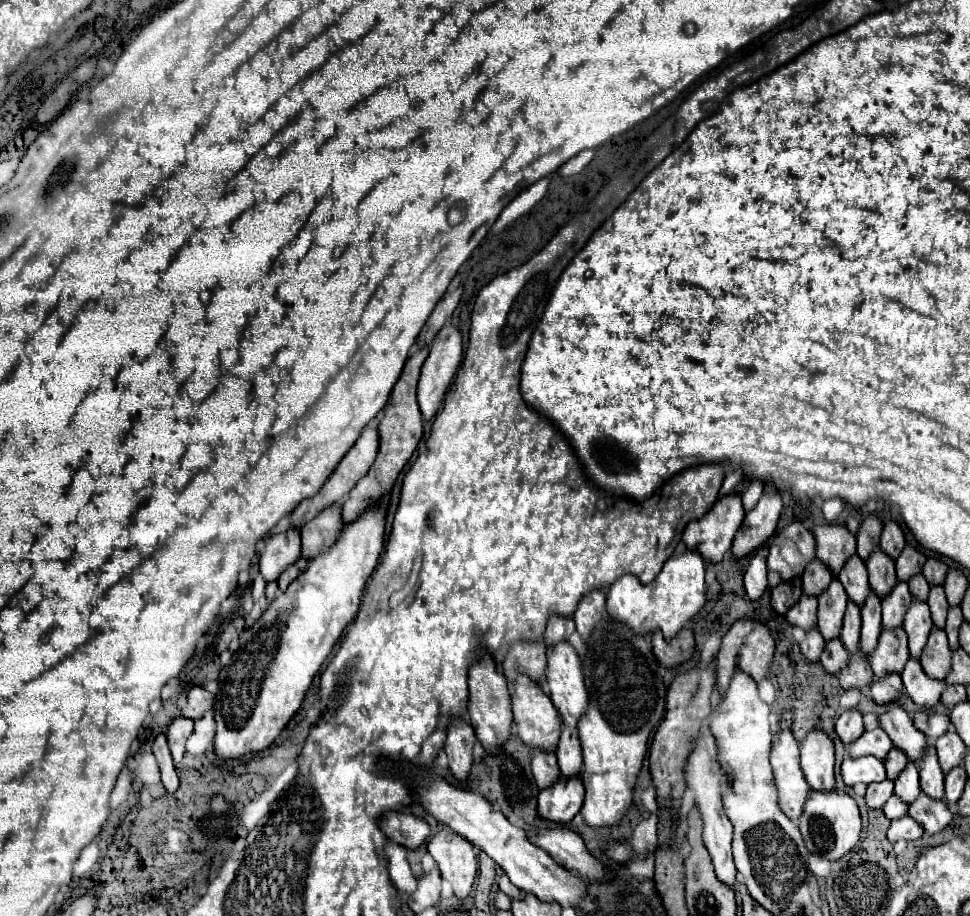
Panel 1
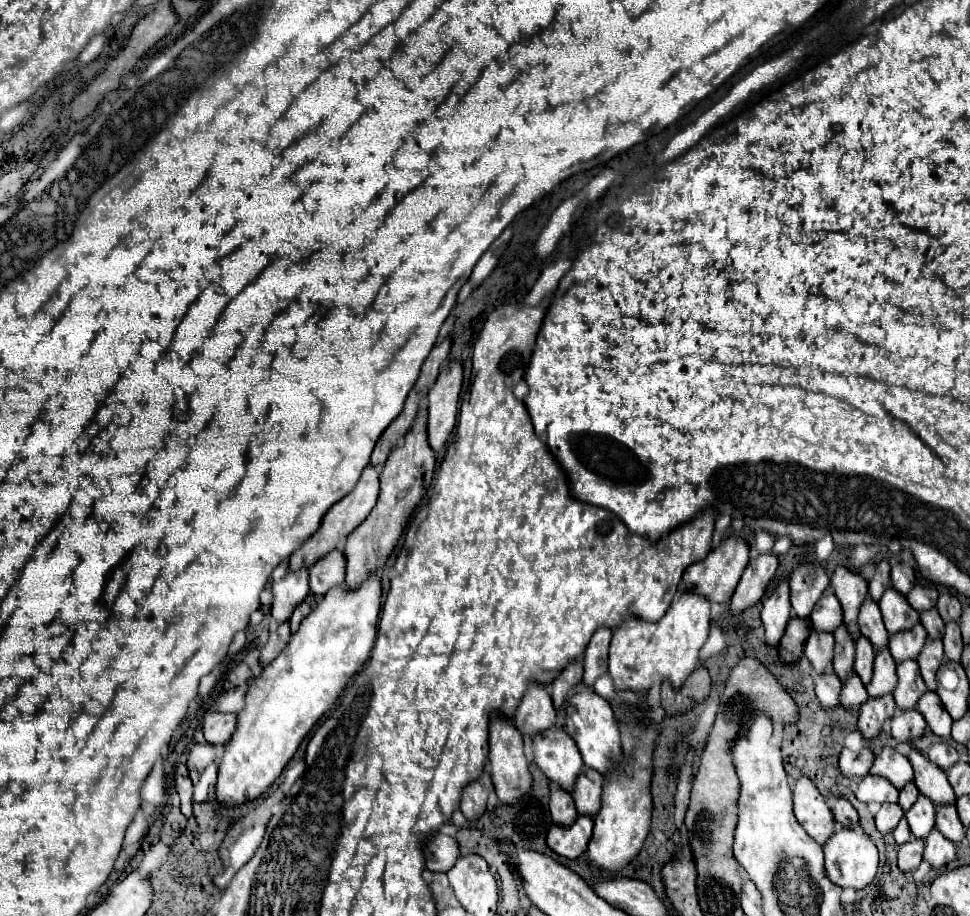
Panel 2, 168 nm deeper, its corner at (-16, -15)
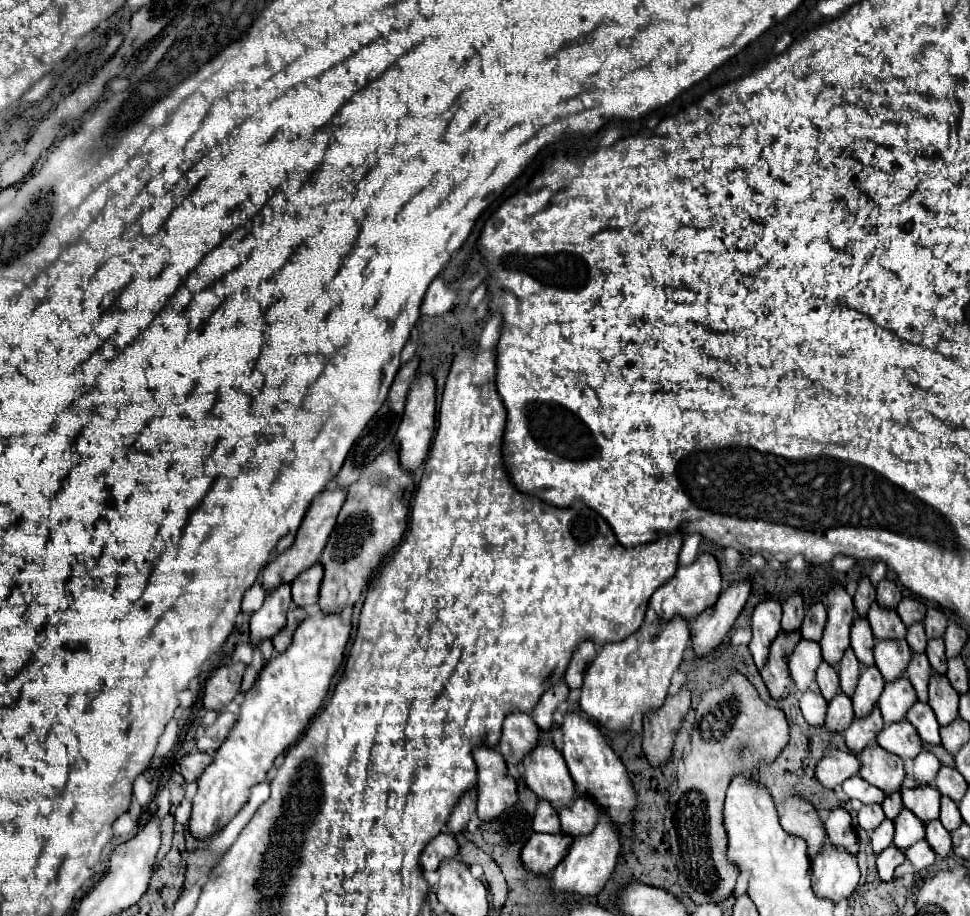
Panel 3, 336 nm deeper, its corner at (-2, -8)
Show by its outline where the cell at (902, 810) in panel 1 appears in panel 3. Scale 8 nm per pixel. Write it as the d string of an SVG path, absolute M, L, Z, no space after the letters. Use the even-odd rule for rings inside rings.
M884 820L884 822L872 832L872 838L870 838L870 844L872 844L874 854L880 854L880 852L886 850L888 846L892 846L892 838L894 838L894 822L892 822L892 820Z

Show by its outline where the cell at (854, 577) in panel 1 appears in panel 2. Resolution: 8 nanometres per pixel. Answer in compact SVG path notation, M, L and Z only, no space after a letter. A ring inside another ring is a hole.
M866 597L866 601L862 603L860 607L860 615L858 615L858 627L860 627L860 633L868 639L872 639L872 645L876 649L888 645L888 631L884 627L884 621L882 621L882 613L880 613L880 607L878 603L872 599L872 597Z

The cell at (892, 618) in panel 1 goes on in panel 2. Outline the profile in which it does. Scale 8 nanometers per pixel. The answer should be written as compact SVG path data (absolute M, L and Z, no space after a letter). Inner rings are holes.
M916 623L916 627L912 627L912 629L890 635L888 647L890 647L892 657L896 659L896 663L900 659L916 659L916 655L920 653L920 647L924 645L926 637L928 637L928 633L922 627L922 623Z

